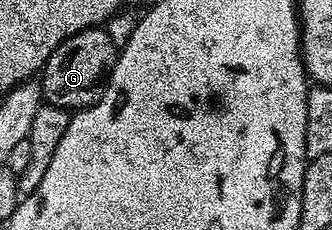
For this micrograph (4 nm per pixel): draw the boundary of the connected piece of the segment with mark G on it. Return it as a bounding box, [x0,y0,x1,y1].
[40,26,119,112]

